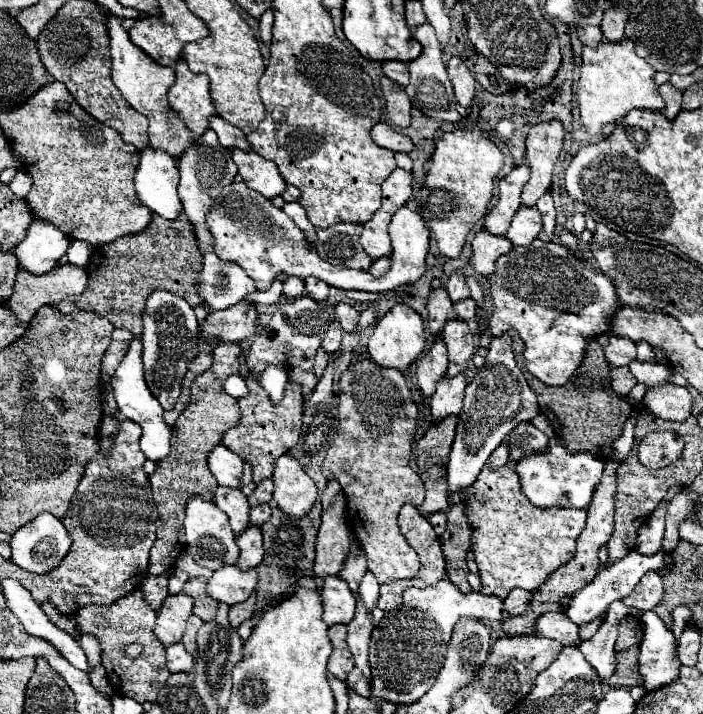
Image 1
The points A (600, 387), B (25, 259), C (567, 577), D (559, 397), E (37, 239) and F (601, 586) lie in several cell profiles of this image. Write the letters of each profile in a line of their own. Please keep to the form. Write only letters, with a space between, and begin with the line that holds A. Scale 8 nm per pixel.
A D
B E
C
F

